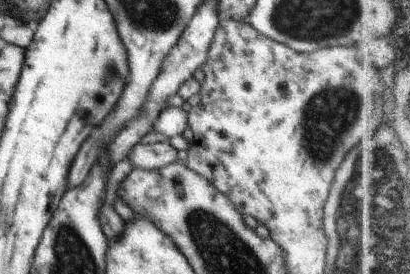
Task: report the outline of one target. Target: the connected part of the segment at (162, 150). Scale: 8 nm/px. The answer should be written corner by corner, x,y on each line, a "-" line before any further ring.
167,141
156,143
141,143
131,151
129,159
135,167
141,169
156,170
170,163
178,161
177,150

